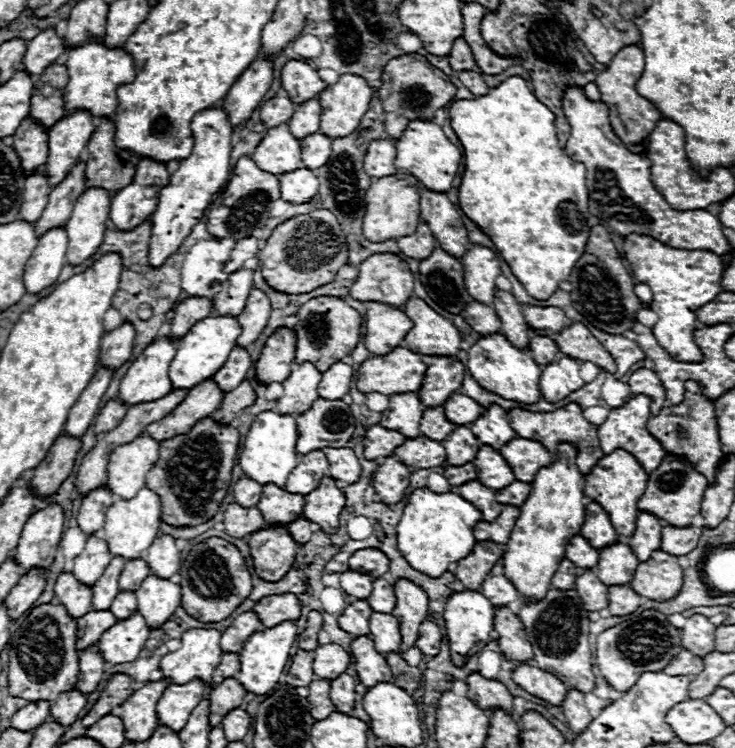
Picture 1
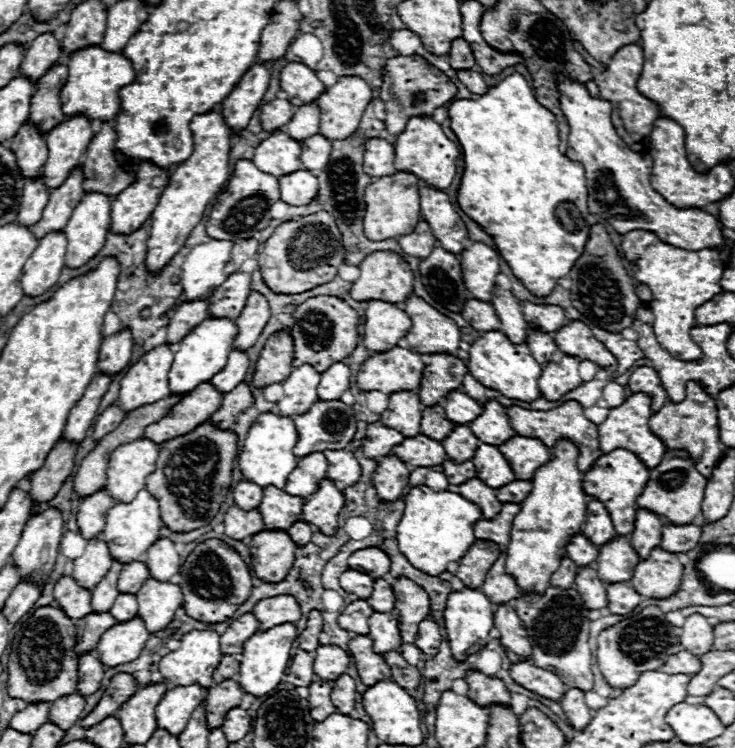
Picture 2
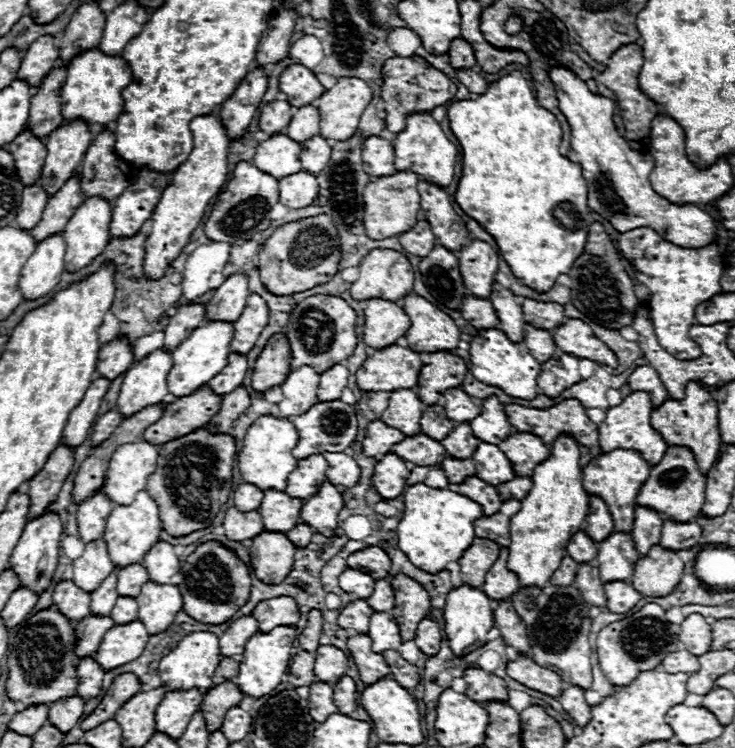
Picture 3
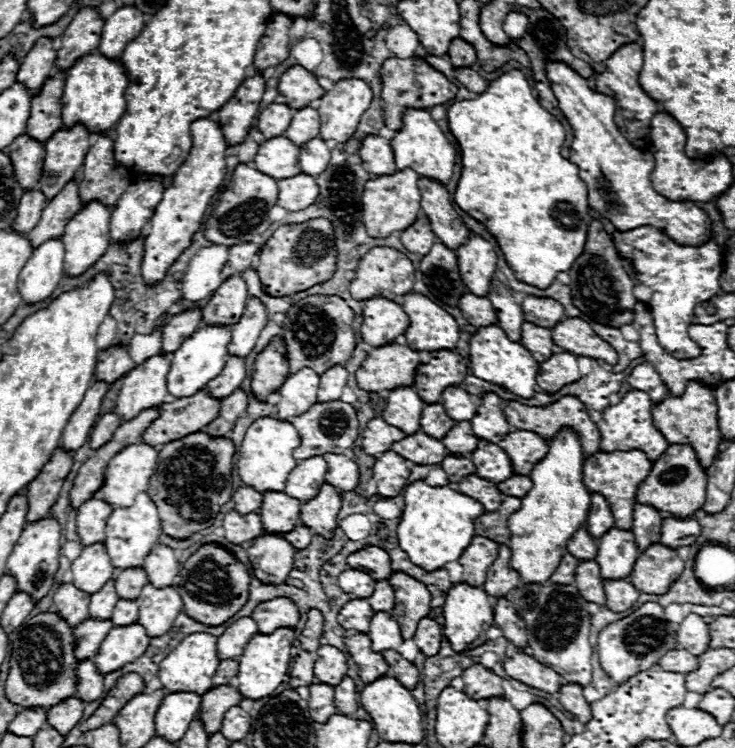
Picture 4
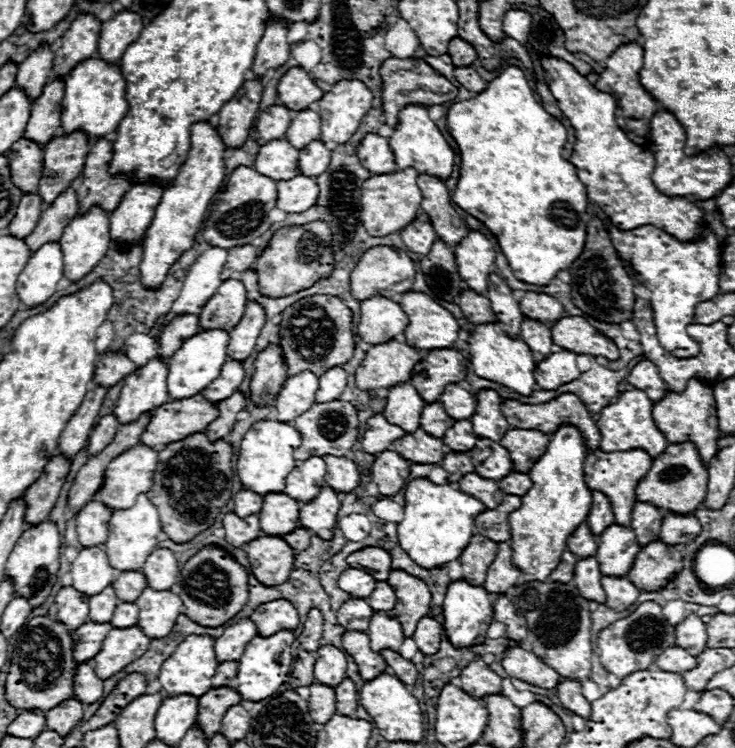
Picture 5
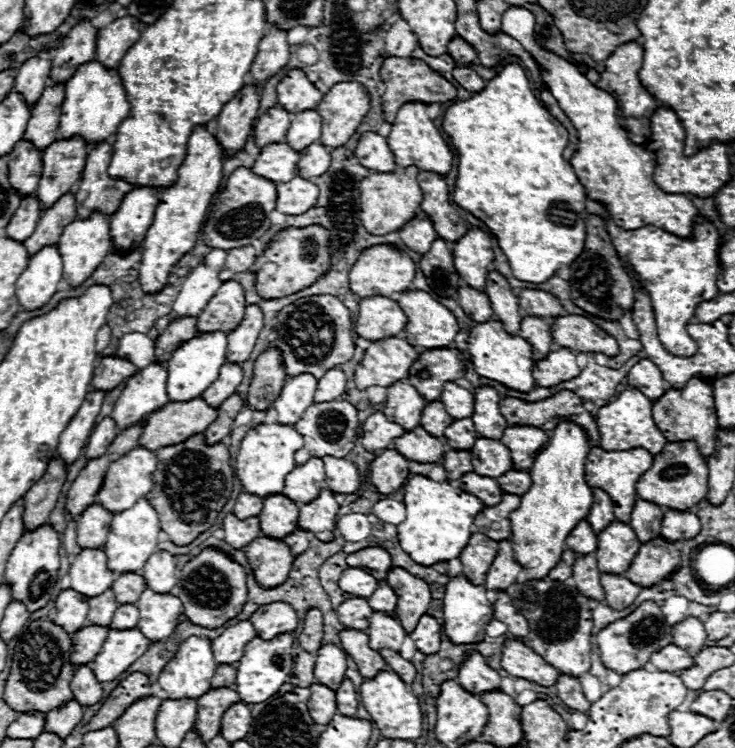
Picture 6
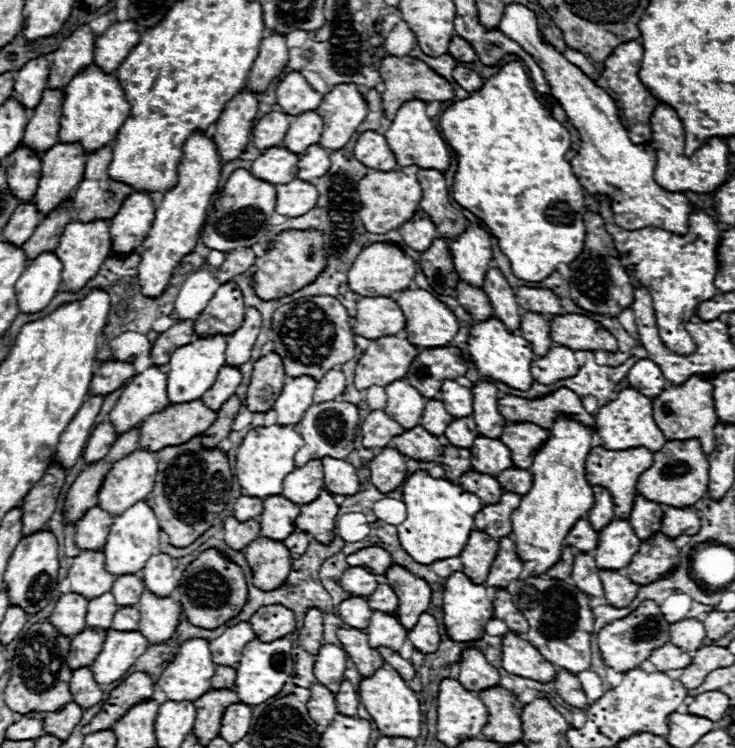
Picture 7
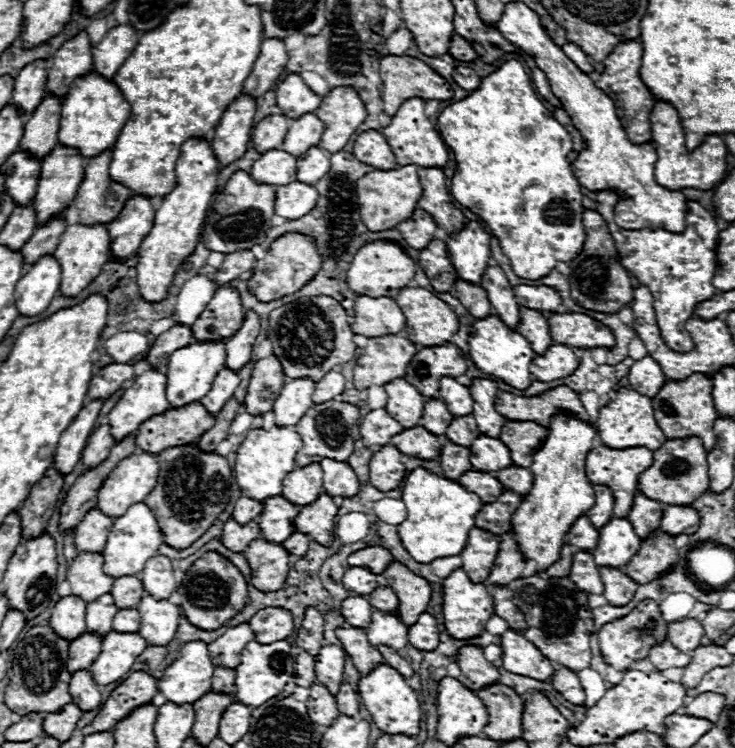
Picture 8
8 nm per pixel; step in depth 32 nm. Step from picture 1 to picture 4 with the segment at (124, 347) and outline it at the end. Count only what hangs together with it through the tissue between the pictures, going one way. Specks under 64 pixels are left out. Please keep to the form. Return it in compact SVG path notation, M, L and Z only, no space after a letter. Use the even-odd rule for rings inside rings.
M124 346L106 348L98 354L98 372L94 376L96 380L106 380L106 384L114 384L132 368L136 368L136 364L132 362Z

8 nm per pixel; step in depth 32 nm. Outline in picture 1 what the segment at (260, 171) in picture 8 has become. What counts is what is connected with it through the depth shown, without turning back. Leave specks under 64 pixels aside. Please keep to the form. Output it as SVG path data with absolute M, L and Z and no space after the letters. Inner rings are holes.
M286 124L266 132L266 136L256 146L252 160L258 164L258 168L274 172L276 176L304 168L300 160L300 140L290 134Z

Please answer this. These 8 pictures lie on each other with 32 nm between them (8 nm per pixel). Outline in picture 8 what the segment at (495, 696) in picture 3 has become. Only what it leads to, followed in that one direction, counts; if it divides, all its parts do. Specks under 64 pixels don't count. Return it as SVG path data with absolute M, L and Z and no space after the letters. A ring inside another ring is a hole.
M474 644L462 646L458 650L458 666L462 670L458 680L462 680L462 684L466 684L466 688L474 688L474 690L494 684L500 676L496 666L484 658L482 648L474 646Z

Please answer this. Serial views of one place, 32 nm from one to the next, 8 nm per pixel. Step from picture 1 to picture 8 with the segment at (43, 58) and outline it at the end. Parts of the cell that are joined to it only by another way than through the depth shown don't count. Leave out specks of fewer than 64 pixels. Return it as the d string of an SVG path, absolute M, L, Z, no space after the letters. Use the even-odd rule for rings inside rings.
M36 60L20 70L16 76L12 100L22 108L22 112L32 114L32 110L42 102L46 94L46 80L48 80L48 70L46 70L46 60Z

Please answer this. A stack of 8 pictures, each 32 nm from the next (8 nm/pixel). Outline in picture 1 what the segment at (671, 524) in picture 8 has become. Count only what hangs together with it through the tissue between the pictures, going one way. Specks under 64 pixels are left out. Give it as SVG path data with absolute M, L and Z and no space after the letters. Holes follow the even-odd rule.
M664 526L660 548L668 554L674 554L674 556L688 554L698 546L700 536L702 536L702 528L696 528L696 526L686 526L686 528Z

